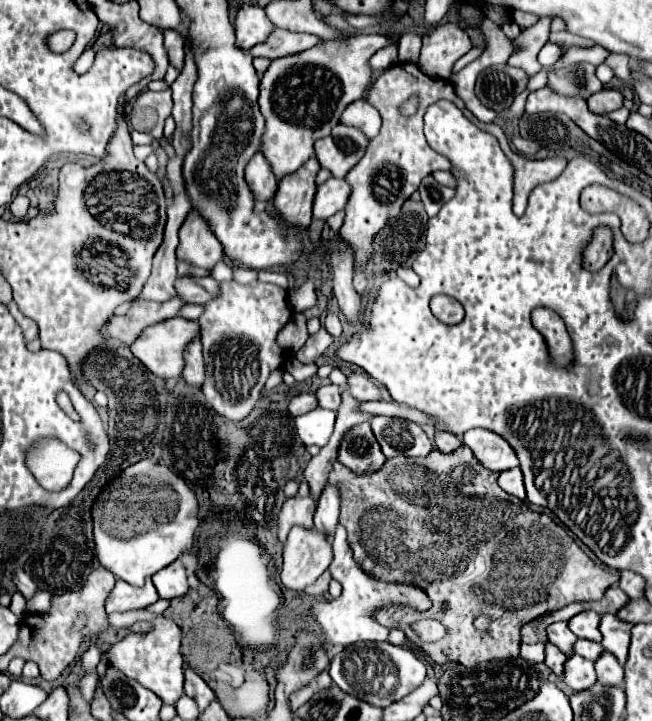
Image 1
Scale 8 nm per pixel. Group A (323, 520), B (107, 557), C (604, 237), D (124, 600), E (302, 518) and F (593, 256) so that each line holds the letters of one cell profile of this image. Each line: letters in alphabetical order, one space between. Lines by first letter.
A
B
C F
D
E

